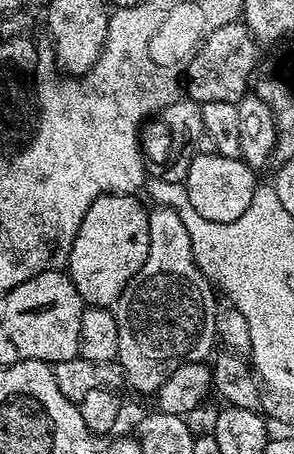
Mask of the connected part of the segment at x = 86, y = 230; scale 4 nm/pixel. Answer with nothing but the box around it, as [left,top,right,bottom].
[66,194,150,307]

